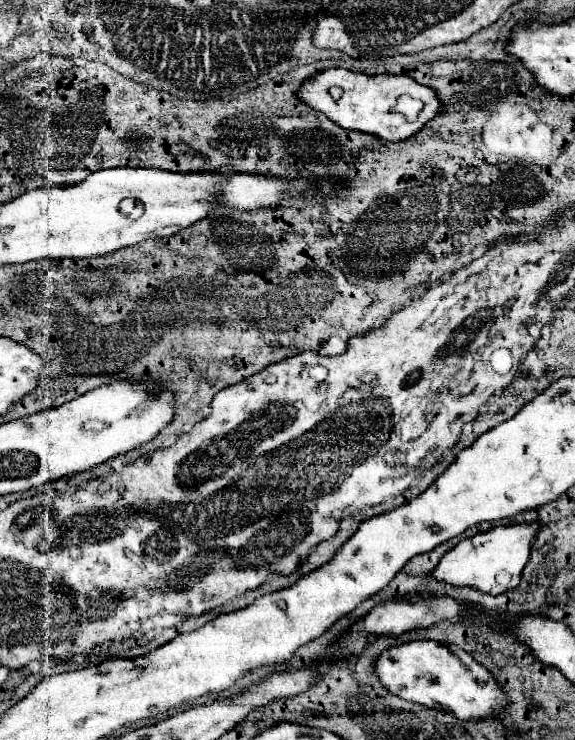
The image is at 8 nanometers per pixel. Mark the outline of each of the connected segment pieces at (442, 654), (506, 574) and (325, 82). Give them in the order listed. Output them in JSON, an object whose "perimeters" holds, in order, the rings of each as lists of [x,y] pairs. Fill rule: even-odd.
{"perimeters":[[[[421,639],[391,645],[375,659],[375,673],[381,685],[395,697],[453,713],[459,719],[483,719],[499,713],[507,705],[499,685],[485,667],[463,649],[437,641]]],[[[509,525],[509,527],[495,527],[485,533],[477,533],[475,537],[463,539],[455,545],[455,549],[447,551],[439,565],[429,573],[429,577],[455,585],[455,587],[473,587],[481,593],[501,595],[509,589],[515,589],[521,579],[521,571],[529,561],[531,541],[535,539],[539,525]]],[[[341,67],[327,69],[323,73],[319,73],[319,77],[305,81],[305,85],[299,89],[297,97],[301,101],[305,101],[307,105],[311,105],[315,111],[325,113],[331,121],[335,121],[337,125],[341,125],[345,129],[359,129],[359,131],[377,135],[377,137],[387,139],[387,141],[409,139],[417,131],[421,131],[429,121],[433,121],[435,115],[443,113],[443,101],[439,99],[437,91],[427,87],[427,85],[417,83],[409,75],[367,77],[363,73],[353,73],[353,71],[347,71]],[[399,95],[419,97],[425,103],[423,111],[419,113],[419,117],[415,121],[407,121],[405,115],[391,111],[391,107],[397,103]]]]}

